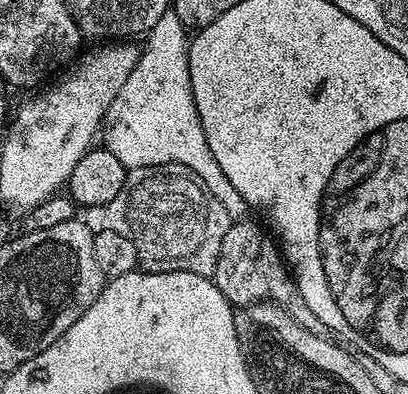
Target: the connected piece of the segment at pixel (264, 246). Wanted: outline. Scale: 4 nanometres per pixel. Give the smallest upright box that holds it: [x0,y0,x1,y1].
[214,221,329,336]

